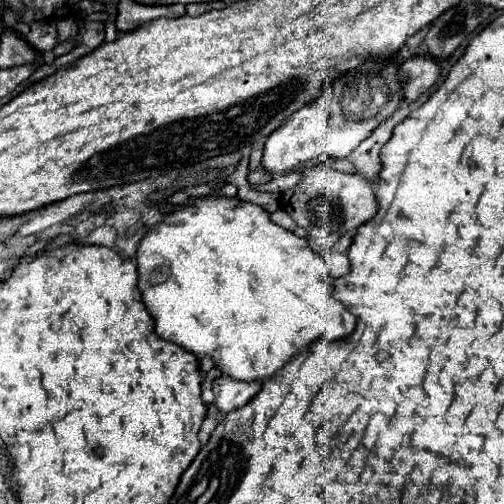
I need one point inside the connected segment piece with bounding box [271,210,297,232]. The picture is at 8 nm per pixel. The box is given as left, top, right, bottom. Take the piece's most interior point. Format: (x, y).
(279, 217)

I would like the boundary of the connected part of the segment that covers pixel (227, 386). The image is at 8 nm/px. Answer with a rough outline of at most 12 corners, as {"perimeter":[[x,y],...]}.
{"perimeter":[[227,376],[213,382],[213,404],[225,416],[257,396],[261,384]]}

